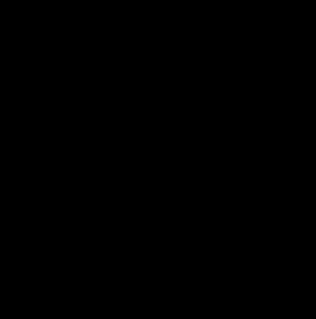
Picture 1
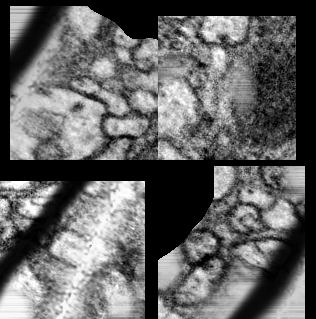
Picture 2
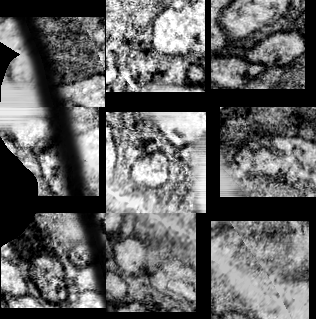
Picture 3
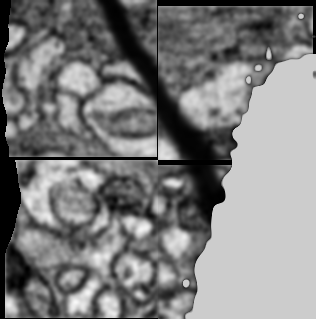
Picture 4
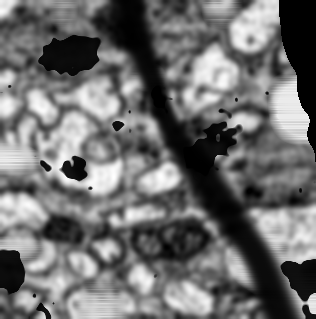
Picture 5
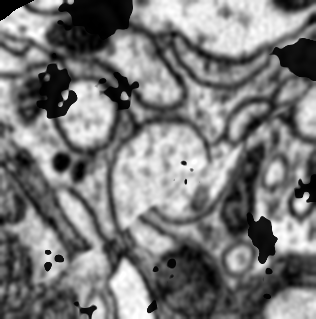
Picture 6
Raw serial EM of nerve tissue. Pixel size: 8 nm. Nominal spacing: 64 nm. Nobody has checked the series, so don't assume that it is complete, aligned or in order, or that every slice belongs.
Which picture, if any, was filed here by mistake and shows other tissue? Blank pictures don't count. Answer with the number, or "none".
6

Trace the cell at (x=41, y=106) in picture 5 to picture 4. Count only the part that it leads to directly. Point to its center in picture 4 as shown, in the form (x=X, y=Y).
(x=80, y=79)

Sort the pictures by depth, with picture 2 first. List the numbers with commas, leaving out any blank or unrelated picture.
2, 5, 3, 4

